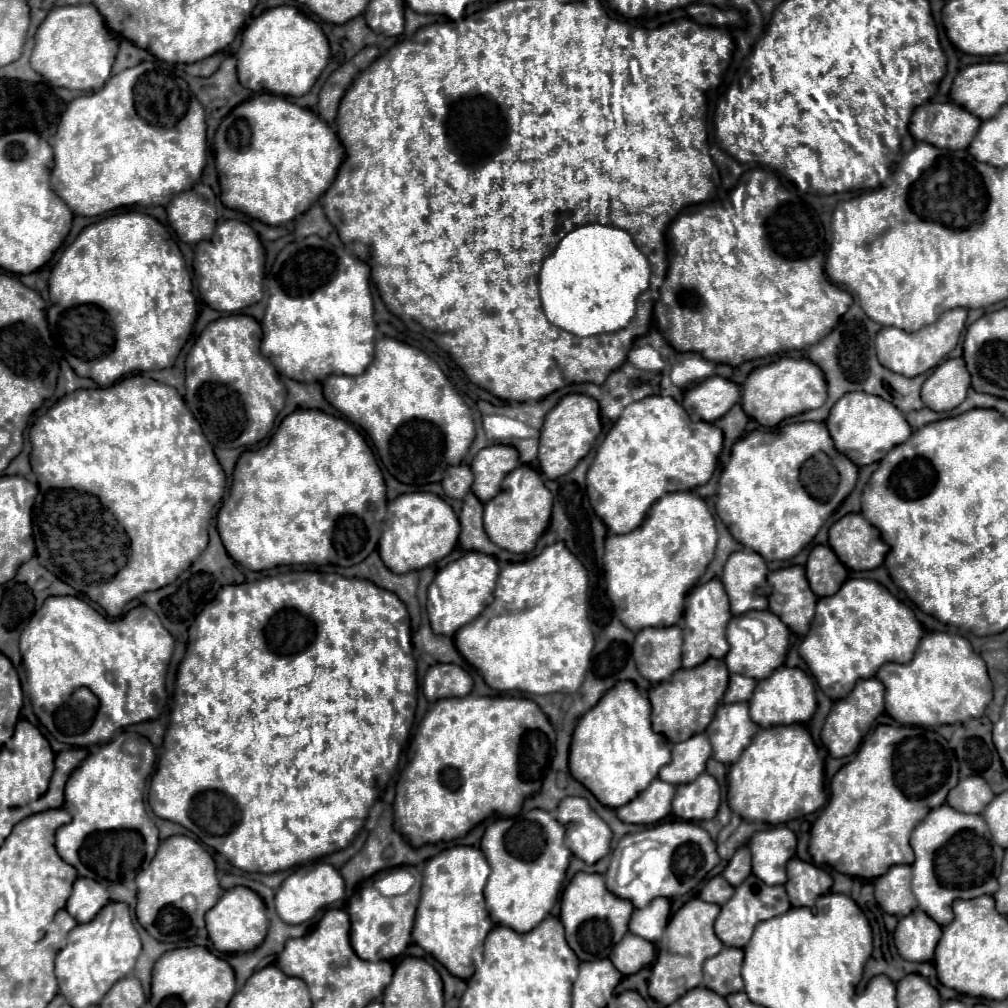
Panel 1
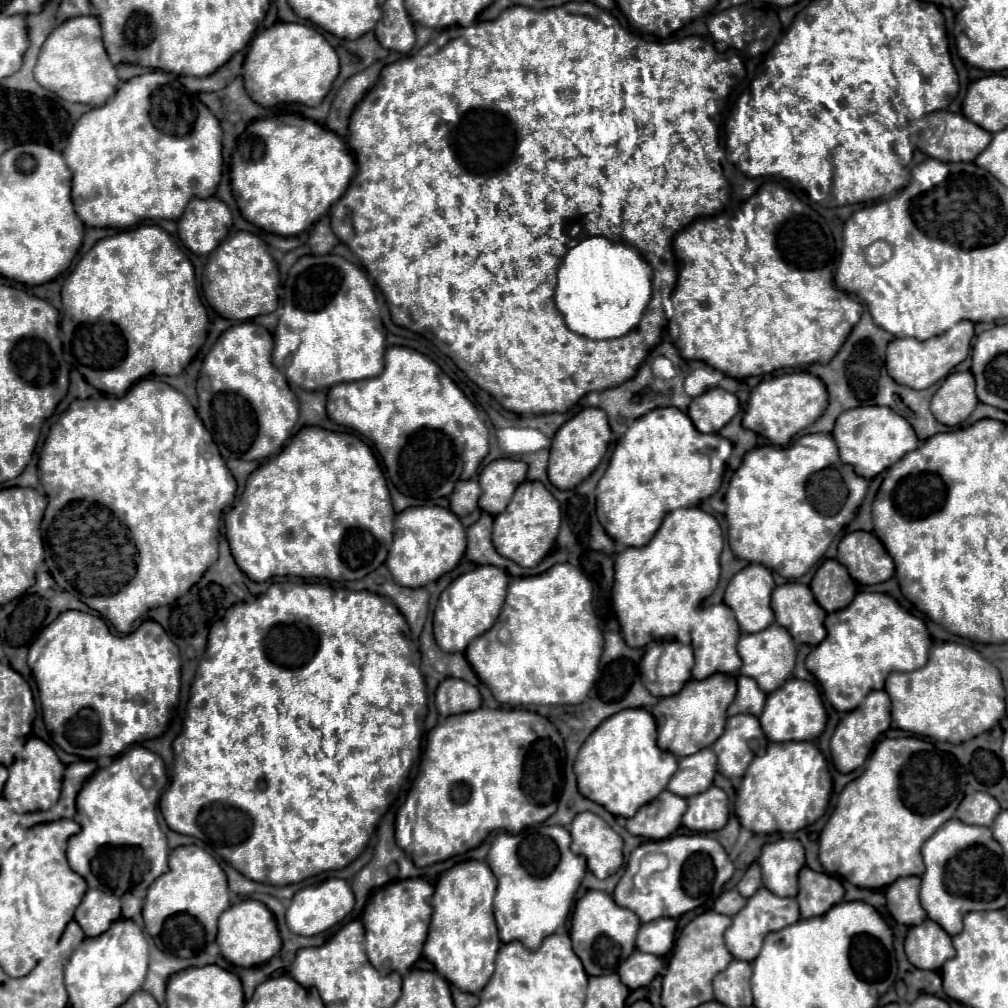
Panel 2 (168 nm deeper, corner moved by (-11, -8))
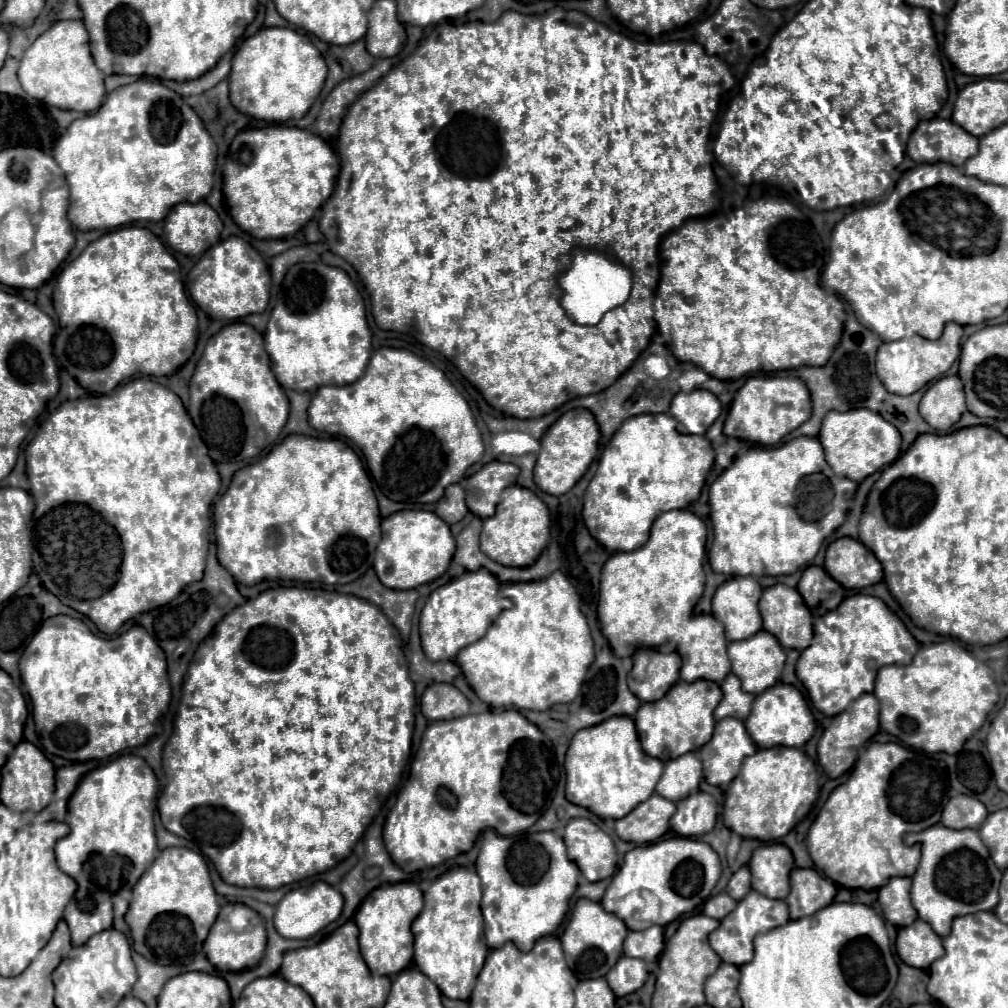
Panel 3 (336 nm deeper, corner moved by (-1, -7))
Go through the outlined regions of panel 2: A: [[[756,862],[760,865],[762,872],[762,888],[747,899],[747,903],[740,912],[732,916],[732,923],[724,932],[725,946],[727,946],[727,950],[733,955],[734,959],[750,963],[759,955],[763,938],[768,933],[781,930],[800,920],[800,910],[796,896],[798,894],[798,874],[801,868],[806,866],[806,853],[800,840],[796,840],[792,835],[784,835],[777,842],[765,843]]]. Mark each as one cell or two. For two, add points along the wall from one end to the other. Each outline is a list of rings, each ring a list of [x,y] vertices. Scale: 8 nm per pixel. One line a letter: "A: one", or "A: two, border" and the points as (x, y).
A: two, border (762, 887), (768, 888), (779, 896), (795, 897)

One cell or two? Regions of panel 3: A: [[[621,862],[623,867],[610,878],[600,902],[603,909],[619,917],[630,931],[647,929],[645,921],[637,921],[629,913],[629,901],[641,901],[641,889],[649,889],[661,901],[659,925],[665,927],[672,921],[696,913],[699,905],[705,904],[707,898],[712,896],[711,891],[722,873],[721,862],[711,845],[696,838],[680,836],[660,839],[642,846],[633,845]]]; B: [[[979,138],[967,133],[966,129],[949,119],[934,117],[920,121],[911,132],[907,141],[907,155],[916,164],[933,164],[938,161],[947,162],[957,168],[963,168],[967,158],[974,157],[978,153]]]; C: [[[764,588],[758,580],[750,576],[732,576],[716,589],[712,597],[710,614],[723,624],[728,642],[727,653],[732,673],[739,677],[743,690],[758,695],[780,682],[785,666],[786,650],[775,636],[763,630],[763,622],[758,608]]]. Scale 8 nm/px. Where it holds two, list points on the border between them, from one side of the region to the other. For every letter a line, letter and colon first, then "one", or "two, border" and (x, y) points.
A: one
B: one
C: two, border (762, 630), (760, 629), (740, 640), (728, 642)

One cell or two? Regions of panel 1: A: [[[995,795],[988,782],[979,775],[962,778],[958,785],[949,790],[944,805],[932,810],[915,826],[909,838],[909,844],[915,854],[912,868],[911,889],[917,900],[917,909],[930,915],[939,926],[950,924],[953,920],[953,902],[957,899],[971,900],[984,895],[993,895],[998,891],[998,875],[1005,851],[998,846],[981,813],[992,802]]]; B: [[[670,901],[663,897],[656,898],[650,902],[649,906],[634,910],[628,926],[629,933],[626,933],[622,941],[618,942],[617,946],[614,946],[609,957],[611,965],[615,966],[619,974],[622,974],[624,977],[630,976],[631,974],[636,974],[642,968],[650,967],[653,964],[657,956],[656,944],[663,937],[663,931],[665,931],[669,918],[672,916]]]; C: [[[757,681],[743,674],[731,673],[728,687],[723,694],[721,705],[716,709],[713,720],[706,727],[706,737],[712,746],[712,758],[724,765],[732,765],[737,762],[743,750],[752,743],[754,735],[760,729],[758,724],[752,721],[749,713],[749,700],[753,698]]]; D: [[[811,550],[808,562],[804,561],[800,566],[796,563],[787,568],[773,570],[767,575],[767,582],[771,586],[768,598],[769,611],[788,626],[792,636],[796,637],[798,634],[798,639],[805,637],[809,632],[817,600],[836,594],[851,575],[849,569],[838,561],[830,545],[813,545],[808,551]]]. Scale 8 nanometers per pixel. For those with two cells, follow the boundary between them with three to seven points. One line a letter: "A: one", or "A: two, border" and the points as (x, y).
A: two, border (945, 803), (959, 811), (980, 814)
B: two, border (629, 933), (634, 933), (655, 944)
C: two, border (721, 703), (736, 701), (748, 703)
D: two, border (803, 563), (807, 584), (819, 598)

